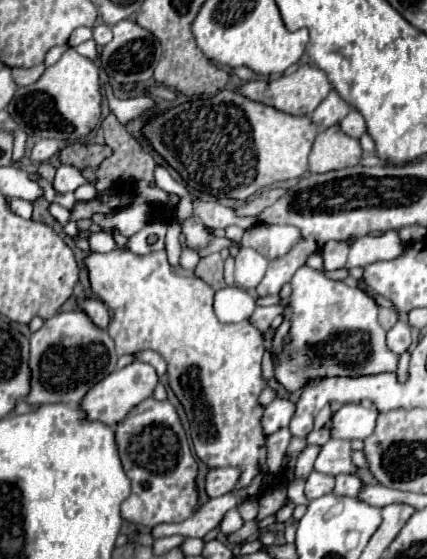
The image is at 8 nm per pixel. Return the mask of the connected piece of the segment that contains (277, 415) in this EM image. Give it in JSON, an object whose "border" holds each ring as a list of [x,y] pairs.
{"border":[[[276,398],[264,410],[264,416],[262,416],[264,432],[272,434],[272,432],[288,426],[290,420],[292,420],[292,416],[294,416],[294,412],[296,412],[296,404],[292,400],[288,400],[288,398]]]}

